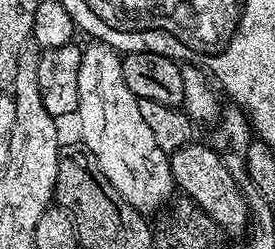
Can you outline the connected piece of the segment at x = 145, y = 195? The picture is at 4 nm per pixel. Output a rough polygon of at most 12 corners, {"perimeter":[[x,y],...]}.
{"perimeter":[[91,41],[80,60],[81,145],[143,212],[175,193],[168,154]]}

